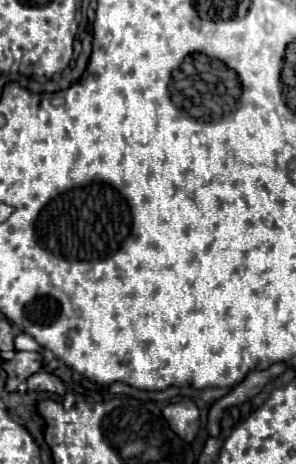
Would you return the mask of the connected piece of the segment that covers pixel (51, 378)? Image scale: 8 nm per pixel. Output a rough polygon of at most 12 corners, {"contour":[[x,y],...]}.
{"contour":[[49,372],[27,378],[29,390],[65,394],[63,382]]}

